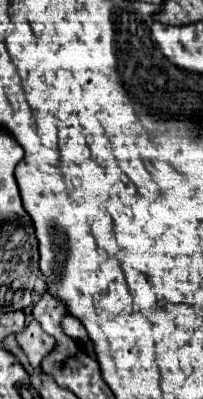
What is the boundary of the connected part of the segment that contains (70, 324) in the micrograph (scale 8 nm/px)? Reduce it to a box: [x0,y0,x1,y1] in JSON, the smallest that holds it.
[63,316,89,344]

